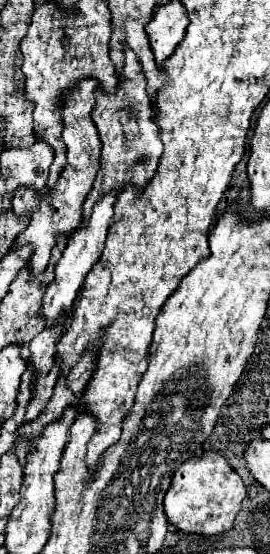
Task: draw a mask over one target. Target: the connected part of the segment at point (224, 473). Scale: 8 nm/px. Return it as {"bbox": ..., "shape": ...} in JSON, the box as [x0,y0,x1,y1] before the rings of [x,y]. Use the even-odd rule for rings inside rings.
{"bbox":[164,451,246,535],"shape":[[[208,451],[204,453],[204,457],[188,459],[178,467],[172,485],[164,497],[164,513],[168,517],[168,523],[182,533],[220,535],[232,529],[244,497],[246,487],[240,475],[228,465],[222,455]]]}

